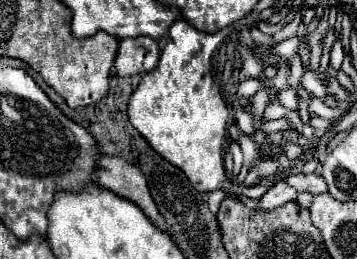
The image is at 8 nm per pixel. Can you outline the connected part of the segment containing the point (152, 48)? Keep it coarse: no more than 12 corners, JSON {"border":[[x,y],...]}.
{"border":[[151,37],[119,43],[115,71],[121,77],[149,73],[159,63]]}

